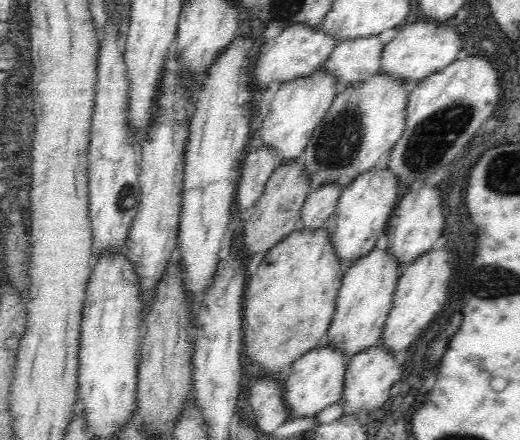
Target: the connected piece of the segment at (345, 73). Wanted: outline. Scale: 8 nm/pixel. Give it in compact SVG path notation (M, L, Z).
M378 36L336 44L322 66L322 70L334 78L336 95L360 86L375 76L379 70L381 52L383 45Z

